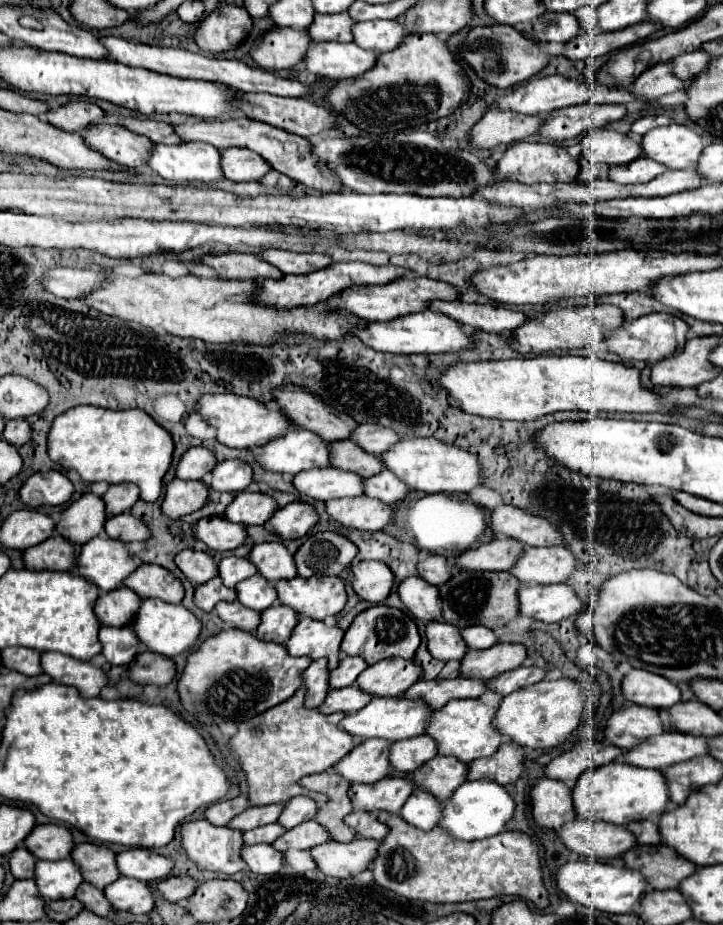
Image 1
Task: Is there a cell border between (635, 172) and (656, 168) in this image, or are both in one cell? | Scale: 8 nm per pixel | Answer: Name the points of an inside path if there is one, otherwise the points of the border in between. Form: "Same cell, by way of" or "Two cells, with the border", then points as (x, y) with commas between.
Same cell, by way of (645, 171)

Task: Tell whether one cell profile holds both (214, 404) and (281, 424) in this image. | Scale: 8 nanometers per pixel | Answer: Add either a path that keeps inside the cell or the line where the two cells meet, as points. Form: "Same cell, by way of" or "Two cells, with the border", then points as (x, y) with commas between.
Same cell, by way of (216, 409)

